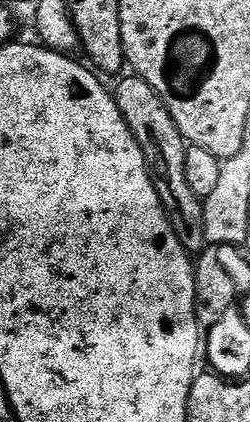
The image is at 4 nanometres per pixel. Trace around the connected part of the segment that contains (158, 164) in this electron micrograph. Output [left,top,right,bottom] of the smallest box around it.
[114,76,206,255]

